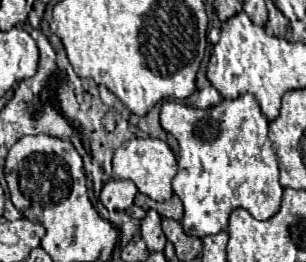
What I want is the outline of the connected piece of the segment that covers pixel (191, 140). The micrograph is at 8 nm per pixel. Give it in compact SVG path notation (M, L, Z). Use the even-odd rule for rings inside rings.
M245 93L233 101L221 101L217 107L209 109L193 109L177 101L165 101L161 107L161 125L179 141L179 171L173 179L173 193L185 207L181 225L187 235L203 239L205 235L225 231L231 211L239 207L247 209L255 219L261 221L279 211L283 195L283 187L279 185L279 161L267 137L269 121L261 113L261 107L253 95Z

